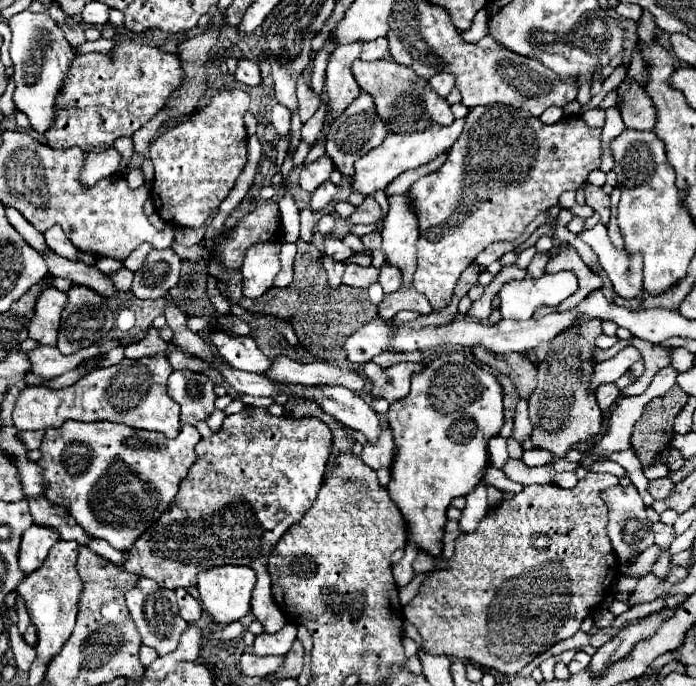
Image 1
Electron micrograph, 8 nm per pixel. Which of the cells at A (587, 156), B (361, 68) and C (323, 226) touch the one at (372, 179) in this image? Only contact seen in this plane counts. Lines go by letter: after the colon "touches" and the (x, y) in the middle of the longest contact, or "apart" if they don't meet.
A: touches (458, 137)
B: touches (423, 128)
C: apart

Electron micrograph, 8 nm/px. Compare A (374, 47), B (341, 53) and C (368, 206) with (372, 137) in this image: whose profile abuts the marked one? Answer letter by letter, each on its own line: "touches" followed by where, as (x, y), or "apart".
A: apart
B: touches (346, 108)
C: apart

